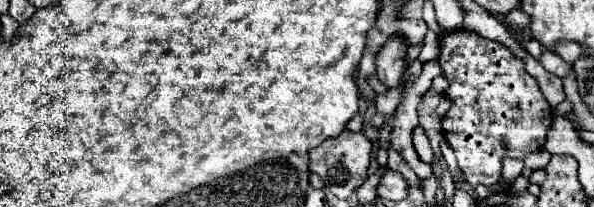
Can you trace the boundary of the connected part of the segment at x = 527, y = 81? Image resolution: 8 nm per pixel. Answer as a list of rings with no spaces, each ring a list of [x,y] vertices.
[[[465,29],[443,33],[439,37],[439,63],[449,81],[445,97],[451,101],[441,123],[443,135],[455,151],[467,183],[474,189],[483,185],[492,190],[502,177],[503,157],[525,159],[525,155],[541,151],[553,121],[551,107],[537,81],[527,73],[525,61],[479,33]]]

